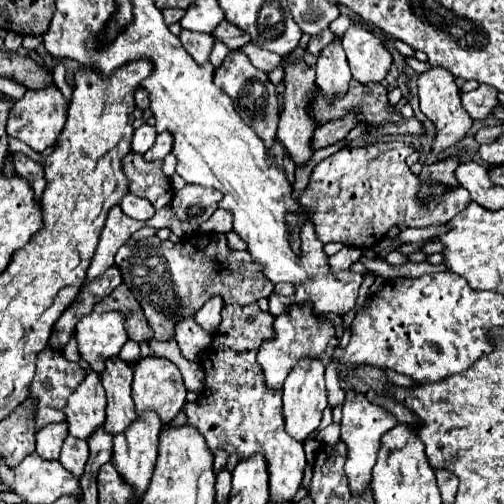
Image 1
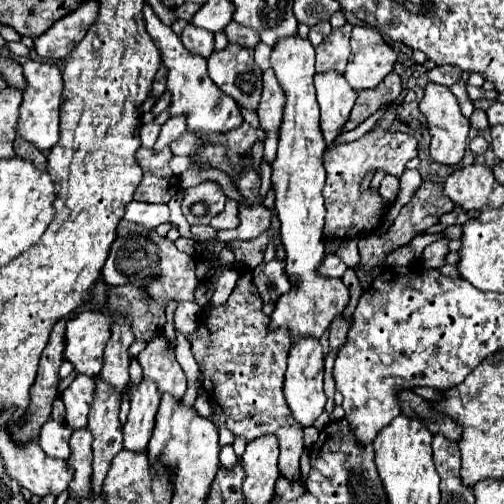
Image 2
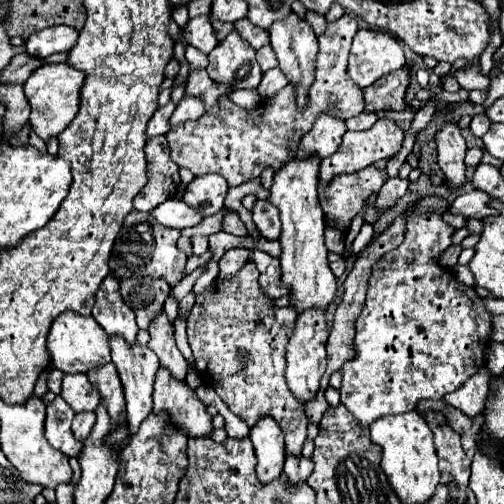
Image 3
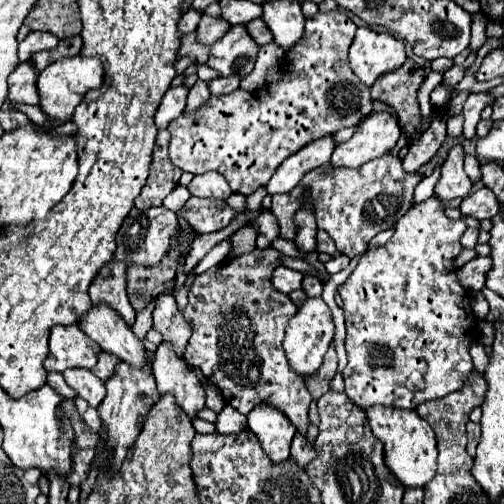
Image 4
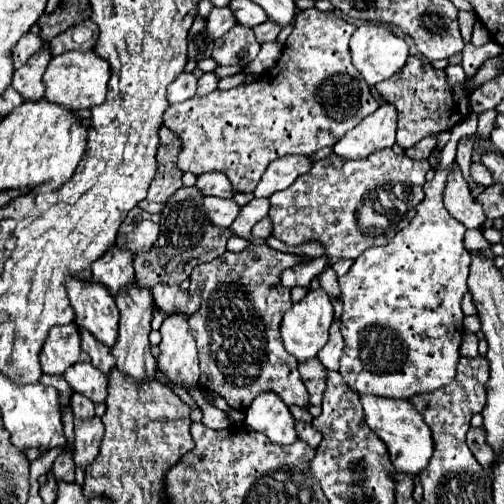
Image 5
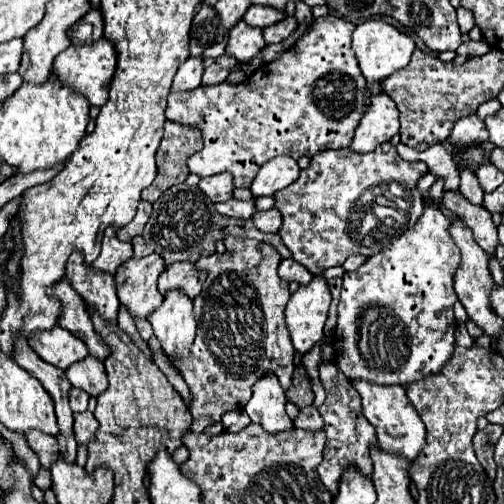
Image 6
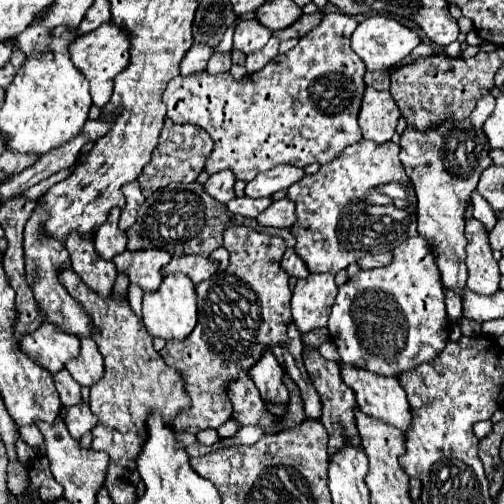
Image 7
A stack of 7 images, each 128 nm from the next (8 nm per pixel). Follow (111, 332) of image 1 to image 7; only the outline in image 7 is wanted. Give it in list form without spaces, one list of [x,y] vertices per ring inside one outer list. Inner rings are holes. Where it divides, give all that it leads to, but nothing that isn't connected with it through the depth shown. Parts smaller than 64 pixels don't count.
[[[42,324],[38,330],[22,338],[22,350],[56,374],[68,360],[80,354],[80,340],[74,334],[62,332],[54,324]]]

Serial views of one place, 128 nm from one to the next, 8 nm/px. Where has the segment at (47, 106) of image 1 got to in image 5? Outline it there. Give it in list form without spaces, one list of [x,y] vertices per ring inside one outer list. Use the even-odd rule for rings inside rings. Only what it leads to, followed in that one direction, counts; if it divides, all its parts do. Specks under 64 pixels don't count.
[[[64,52],[60,56],[54,56],[44,72],[46,100],[64,106],[70,112],[102,104],[106,100],[108,78],[110,78],[108,62],[96,56],[94,52]]]

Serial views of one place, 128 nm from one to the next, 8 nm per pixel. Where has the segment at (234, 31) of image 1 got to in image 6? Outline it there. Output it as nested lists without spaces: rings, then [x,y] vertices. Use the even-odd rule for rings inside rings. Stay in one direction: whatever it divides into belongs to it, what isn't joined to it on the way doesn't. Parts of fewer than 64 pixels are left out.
[[[286,16],[284,20],[266,26],[266,28],[262,30],[262,34],[264,34],[266,44],[272,44],[272,42],[282,42],[288,34],[294,32],[294,28],[296,28],[296,18],[288,18],[288,16]]]

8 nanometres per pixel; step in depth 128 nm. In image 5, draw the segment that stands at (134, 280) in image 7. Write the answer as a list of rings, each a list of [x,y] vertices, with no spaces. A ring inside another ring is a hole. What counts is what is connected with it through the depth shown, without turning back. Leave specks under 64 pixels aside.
[[[136,284],[132,288],[126,288],[116,296],[116,304],[120,310],[120,338],[118,342],[110,348],[110,354],[116,360],[116,368],[124,372],[126,376],[138,380],[138,382],[148,382],[156,378],[156,360],[150,352],[150,320],[152,320],[152,308],[154,308],[154,298],[148,288],[138,288]]]

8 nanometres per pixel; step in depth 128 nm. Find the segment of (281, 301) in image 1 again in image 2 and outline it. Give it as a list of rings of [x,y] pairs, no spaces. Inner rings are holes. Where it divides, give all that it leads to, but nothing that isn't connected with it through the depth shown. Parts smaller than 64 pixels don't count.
[[[272,260],[272,262],[262,262],[252,270],[254,286],[258,288],[262,300],[266,304],[276,304],[276,300],[290,290],[288,276],[284,276],[284,262],[282,260]]]

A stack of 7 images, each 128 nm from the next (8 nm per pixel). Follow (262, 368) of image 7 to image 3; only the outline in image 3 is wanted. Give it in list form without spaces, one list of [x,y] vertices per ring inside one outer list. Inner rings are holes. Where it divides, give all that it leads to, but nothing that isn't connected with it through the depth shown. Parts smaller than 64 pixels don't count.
[[[264,418],[250,430],[250,440],[256,452],[256,476],[262,484],[276,480],[282,474],[284,456],[284,434],[272,418]]]

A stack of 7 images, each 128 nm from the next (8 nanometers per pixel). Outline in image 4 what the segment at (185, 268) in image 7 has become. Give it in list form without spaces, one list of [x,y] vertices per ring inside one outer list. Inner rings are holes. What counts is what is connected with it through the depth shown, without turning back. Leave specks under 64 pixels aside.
[[[164,294],[158,298],[152,318],[154,318],[154,330],[160,332],[162,340],[172,344],[176,356],[182,358],[184,346],[192,334],[192,328],[182,316],[182,312],[178,312],[178,306],[172,294]]]

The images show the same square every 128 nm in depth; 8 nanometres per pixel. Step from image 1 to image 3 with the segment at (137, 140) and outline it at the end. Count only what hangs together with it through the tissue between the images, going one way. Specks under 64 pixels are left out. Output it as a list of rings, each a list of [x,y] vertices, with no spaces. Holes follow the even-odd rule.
[[[170,102],[170,104],[166,104],[164,108],[160,108],[160,110],[150,118],[148,128],[146,128],[146,138],[156,138],[156,136],[162,136],[162,134],[166,134],[166,132],[170,130],[168,118],[172,116],[174,108],[176,108],[176,106]]]

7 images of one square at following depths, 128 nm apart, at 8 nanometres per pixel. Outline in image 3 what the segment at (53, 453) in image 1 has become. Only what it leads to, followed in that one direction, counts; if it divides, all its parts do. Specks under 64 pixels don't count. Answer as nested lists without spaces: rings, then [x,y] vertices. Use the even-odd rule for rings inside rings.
[[[56,396],[48,404],[44,434],[50,442],[50,446],[64,452],[66,456],[78,456],[82,450],[82,444],[72,436],[72,430],[70,430],[74,416],[76,416],[74,410],[60,396]]]

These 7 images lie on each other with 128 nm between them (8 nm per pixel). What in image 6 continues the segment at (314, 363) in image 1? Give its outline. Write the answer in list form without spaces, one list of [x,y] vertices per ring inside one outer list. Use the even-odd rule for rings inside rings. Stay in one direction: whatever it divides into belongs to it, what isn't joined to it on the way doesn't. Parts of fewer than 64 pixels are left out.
[[[314,278],[292,294],[284,314],[292,346],[298,354],[310,352],[324,338],[324,322],[328,318],[330,302],[328,282],[322,278]]]

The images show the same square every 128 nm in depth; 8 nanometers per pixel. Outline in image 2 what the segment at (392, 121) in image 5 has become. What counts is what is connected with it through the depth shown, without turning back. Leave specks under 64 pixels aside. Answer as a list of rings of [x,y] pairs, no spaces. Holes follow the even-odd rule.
[[[374,128],[366,132],[362,138],[340,144],[324,154],[324,168],[326,168],[326,184],[324,184],[324,198],[326,198],[326,224],[324,224],[324,238],[326,240],[350,240],[350,238],[366,238],[368,234],[376,234],[384,222],[384,216],[390,208],[380,192],[372,192],[372,188],[362,190],[362,180],[368,172],[384,170],[386,174],[400,178],[406,162],[418,156],[416,138],[404,132],[390,132],[382,128]]]

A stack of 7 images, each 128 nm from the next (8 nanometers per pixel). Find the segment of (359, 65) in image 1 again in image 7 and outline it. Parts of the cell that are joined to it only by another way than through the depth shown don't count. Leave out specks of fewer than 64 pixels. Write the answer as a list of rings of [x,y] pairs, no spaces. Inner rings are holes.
[[[370,16],[370,18],[362,20],[352,34],[352,50],[364,60],[366,70],[390,72],[396,64],[400,64],[404,58],[408,58],[418,44],[420,44],[420,36],[414,30],[402,26],[400,22],[396,22],[388,16]]]

